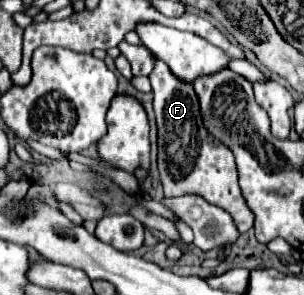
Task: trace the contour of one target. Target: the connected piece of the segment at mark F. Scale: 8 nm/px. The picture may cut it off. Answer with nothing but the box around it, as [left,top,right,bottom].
[149,60,255,234]

